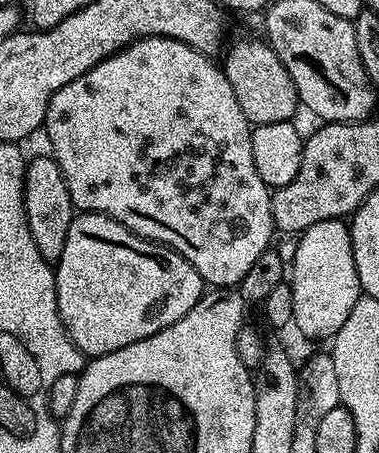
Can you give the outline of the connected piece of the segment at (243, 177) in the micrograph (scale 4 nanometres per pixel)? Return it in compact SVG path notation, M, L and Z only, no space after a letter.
M161 37L136 39L116 55L111 55L105 61L93 65L93 69L81 73L81 77L69 81L69 85L53 93L47 106L45 132L47 131L47 139L51 142L50 154L57 161L65 177L65 185L69 189L71 204L74 205L76 212L107 215L111 219L116 219L134 235L150 239L152 243L161 243L176 251L181 257L185 257L185 261L189 261L189 265L197 269L204 284L215 289L231 289L246 280L253 265L257 265L259 258L272 246L271 234L276 234L277 228L271 212L272 188L268 187L265 181L261 181L261 173L257 173L257 165L253 165L252 123L241 111L236 94L226 79L224 68L218 62L215 64L215 61L214 58L202 55L197 49L176 39Z

